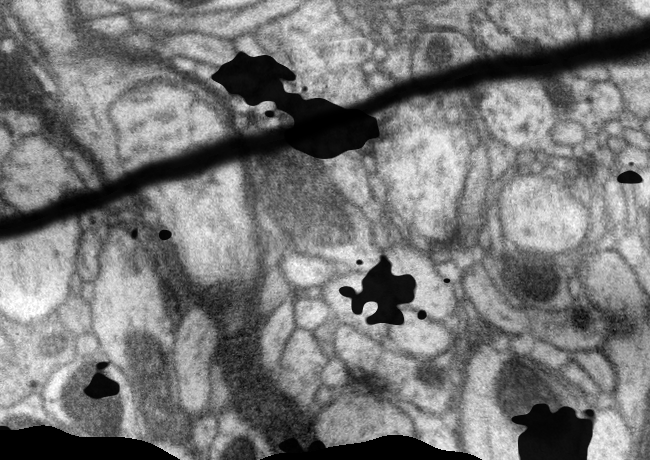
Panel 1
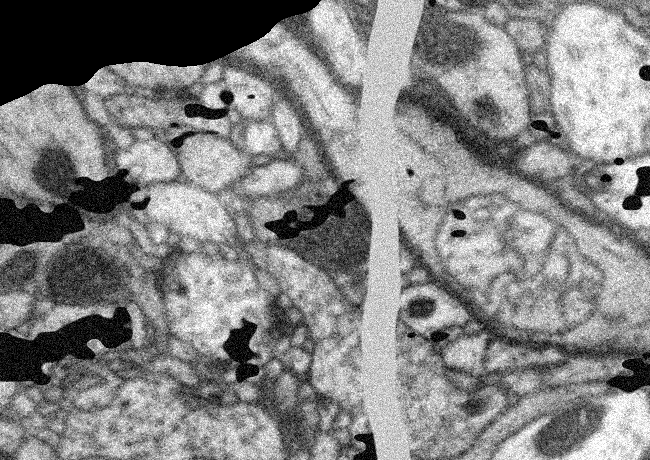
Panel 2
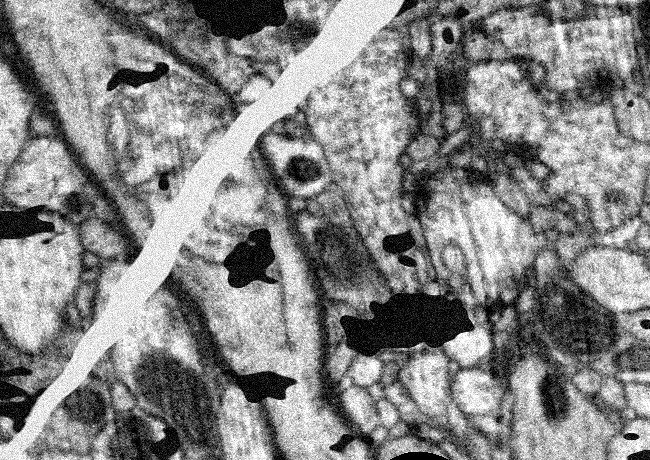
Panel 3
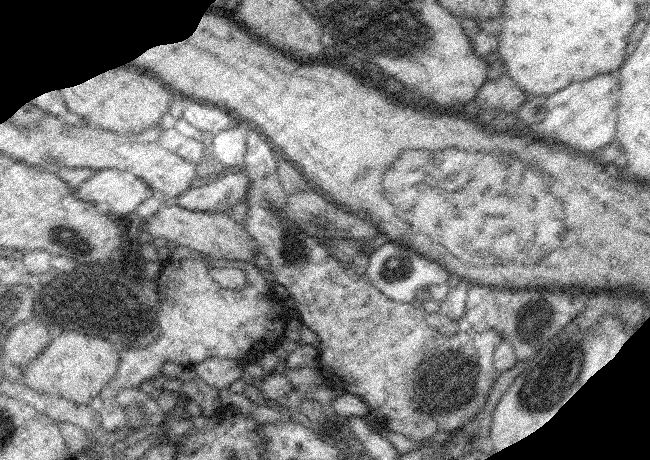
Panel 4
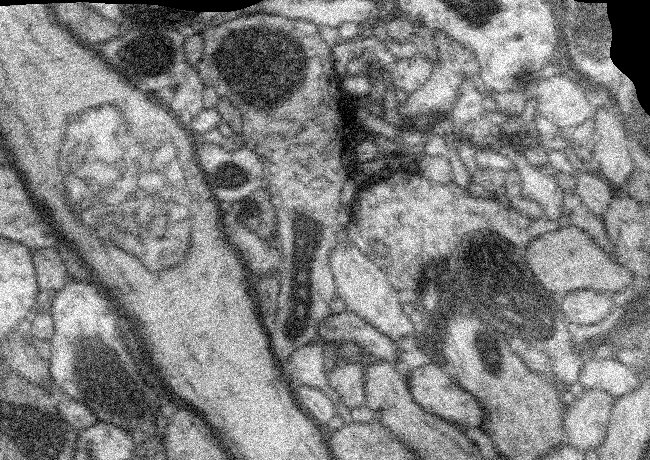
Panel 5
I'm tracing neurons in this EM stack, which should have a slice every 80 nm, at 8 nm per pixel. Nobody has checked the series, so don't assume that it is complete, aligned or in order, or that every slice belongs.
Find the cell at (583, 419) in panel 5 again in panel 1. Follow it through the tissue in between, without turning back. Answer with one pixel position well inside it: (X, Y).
(606, 441)

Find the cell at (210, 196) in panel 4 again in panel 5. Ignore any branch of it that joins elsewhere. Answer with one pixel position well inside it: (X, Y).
(341, 328)

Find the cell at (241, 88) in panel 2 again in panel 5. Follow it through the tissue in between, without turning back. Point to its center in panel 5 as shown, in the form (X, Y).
(313, 400)

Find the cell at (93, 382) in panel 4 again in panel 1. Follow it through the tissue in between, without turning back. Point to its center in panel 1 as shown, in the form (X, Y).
(532, 213)

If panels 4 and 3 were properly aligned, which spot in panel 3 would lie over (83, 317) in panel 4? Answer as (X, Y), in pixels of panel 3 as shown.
(590, 309)

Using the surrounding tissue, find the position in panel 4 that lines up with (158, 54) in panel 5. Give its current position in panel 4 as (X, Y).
(528, 331)

